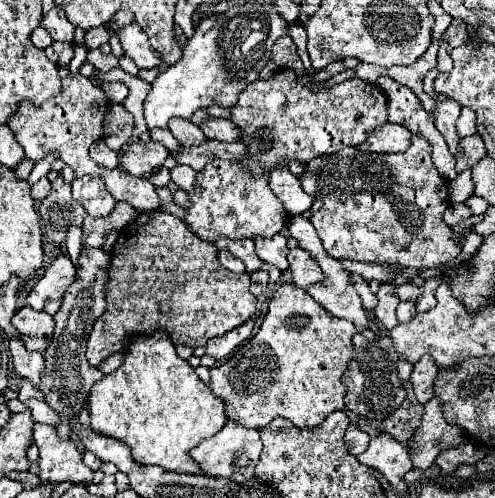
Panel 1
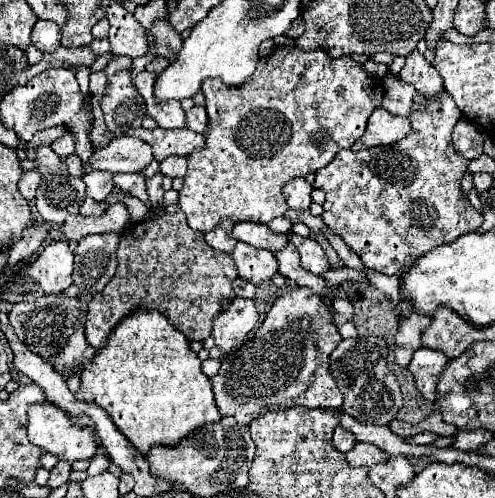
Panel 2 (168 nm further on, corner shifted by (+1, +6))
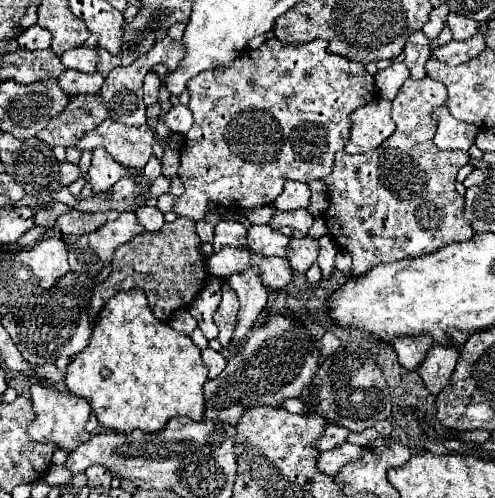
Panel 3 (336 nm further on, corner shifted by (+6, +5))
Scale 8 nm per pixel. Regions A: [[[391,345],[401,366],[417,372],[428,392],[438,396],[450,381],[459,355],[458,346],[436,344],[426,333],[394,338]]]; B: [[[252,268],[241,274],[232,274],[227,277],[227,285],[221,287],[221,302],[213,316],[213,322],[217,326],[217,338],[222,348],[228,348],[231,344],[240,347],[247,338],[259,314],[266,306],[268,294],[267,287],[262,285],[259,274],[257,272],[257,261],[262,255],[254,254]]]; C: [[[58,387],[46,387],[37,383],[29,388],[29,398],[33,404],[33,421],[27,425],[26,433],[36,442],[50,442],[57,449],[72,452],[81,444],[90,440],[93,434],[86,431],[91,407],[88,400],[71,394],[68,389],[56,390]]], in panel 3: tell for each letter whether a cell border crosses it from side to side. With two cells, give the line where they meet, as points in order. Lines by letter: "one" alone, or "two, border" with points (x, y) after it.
A: two, border (435, 343), (426, 352), (423, 360), (415, 370)
B: two, border (227, 285), (236, 294), (238, 299), (238, 311), (231, 339), (232, 343)
C: one

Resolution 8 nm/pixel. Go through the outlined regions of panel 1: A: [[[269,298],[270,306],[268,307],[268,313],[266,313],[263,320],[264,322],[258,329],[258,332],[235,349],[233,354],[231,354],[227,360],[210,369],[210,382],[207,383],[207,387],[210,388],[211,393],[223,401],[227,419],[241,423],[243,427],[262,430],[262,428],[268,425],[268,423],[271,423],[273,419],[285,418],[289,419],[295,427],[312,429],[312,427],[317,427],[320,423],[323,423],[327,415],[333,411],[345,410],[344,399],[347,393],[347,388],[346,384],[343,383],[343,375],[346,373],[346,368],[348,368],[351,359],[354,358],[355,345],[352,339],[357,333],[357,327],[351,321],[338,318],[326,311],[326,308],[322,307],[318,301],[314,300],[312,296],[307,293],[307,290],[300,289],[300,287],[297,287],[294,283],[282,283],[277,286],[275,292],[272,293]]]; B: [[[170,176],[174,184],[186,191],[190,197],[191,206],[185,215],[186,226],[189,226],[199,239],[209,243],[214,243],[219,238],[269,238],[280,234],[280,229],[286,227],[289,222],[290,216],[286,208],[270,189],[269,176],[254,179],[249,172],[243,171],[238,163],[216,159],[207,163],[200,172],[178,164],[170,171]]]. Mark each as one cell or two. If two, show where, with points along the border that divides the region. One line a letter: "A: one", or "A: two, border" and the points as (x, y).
A: one
B: two, border (197, 172), (196, 183), (200, 189), (198, 192), (189, 194)

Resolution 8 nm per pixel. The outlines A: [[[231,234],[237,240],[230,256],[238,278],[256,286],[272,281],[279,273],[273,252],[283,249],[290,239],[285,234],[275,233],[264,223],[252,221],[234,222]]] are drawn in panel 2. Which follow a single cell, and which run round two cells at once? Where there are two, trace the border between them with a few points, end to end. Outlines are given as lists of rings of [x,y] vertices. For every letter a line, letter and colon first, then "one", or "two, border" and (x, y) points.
A: two, border (237, 242), (243, 241), (260, 248), (269, 249), (272, 252)

